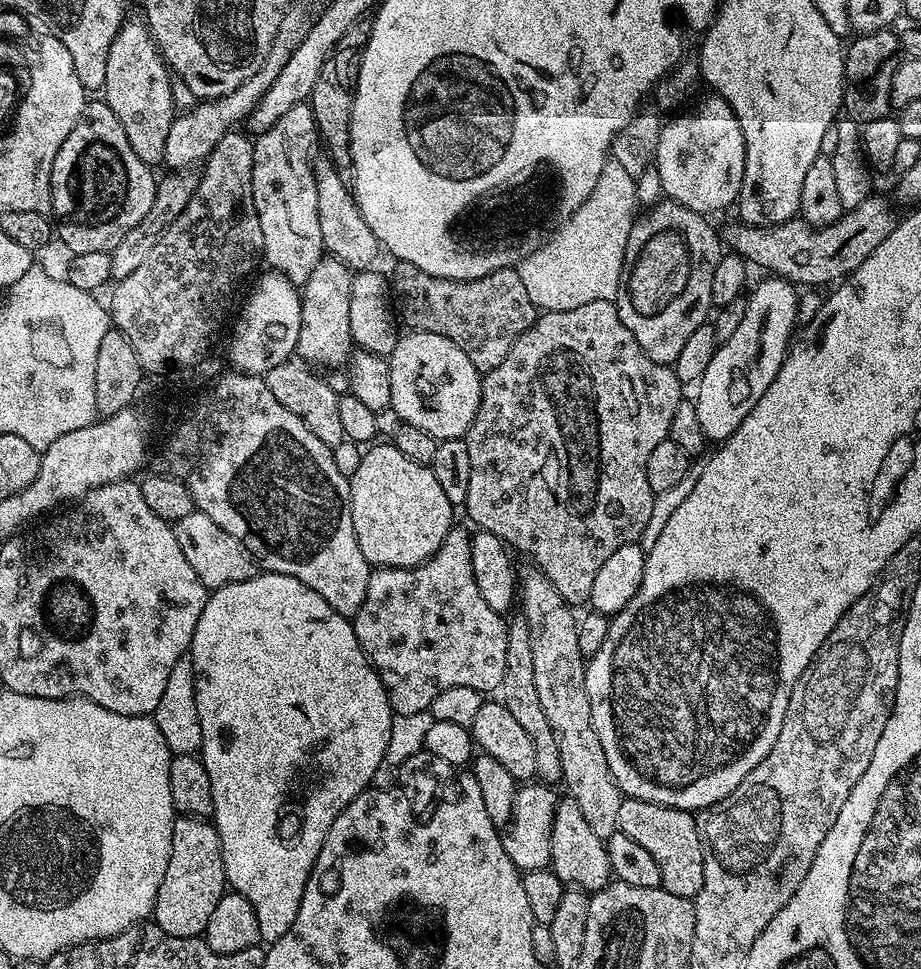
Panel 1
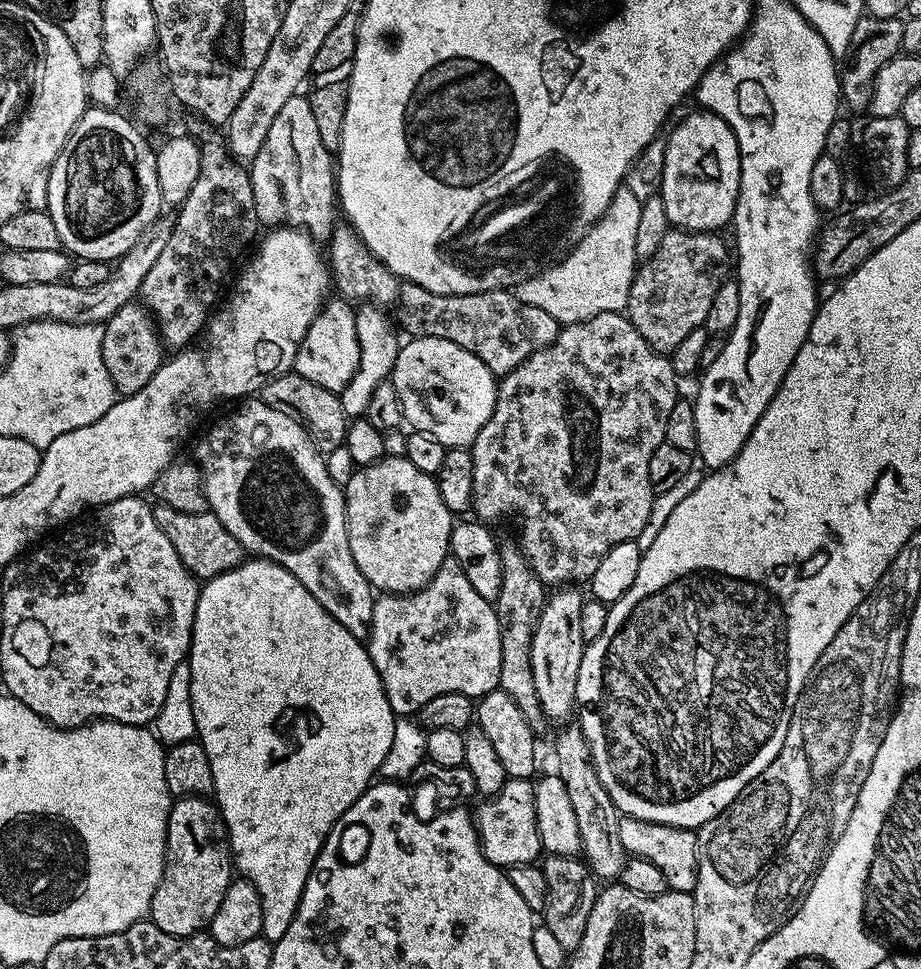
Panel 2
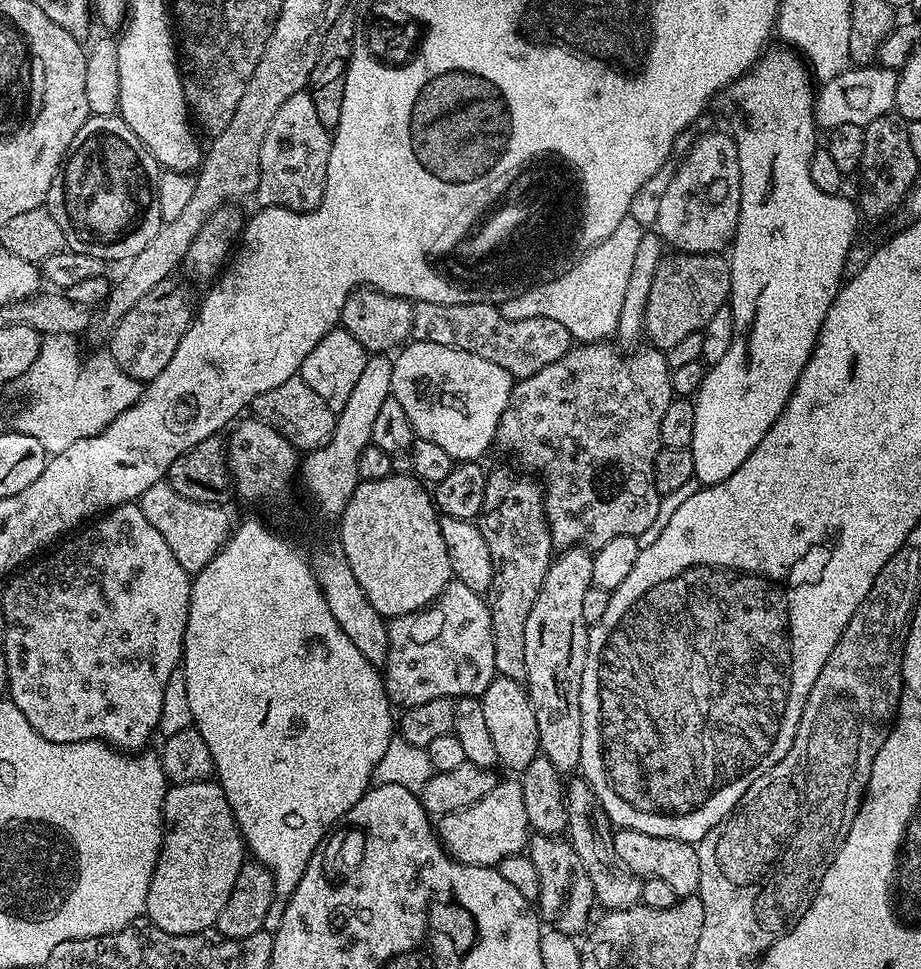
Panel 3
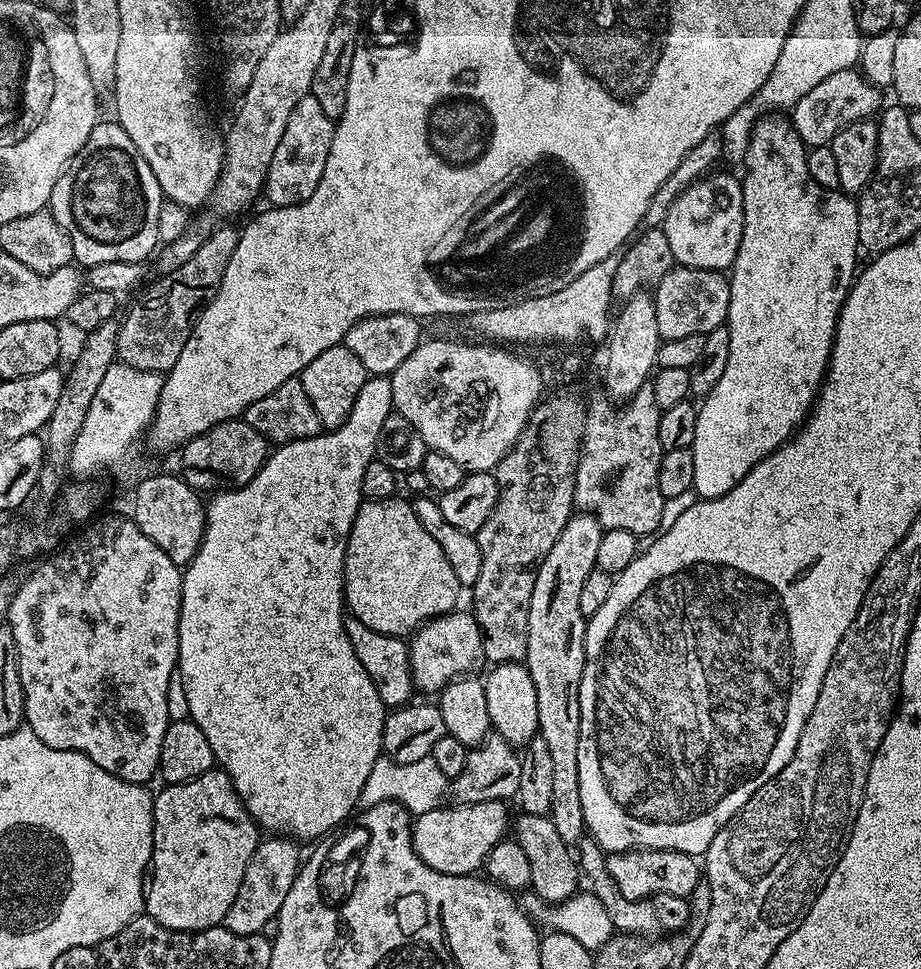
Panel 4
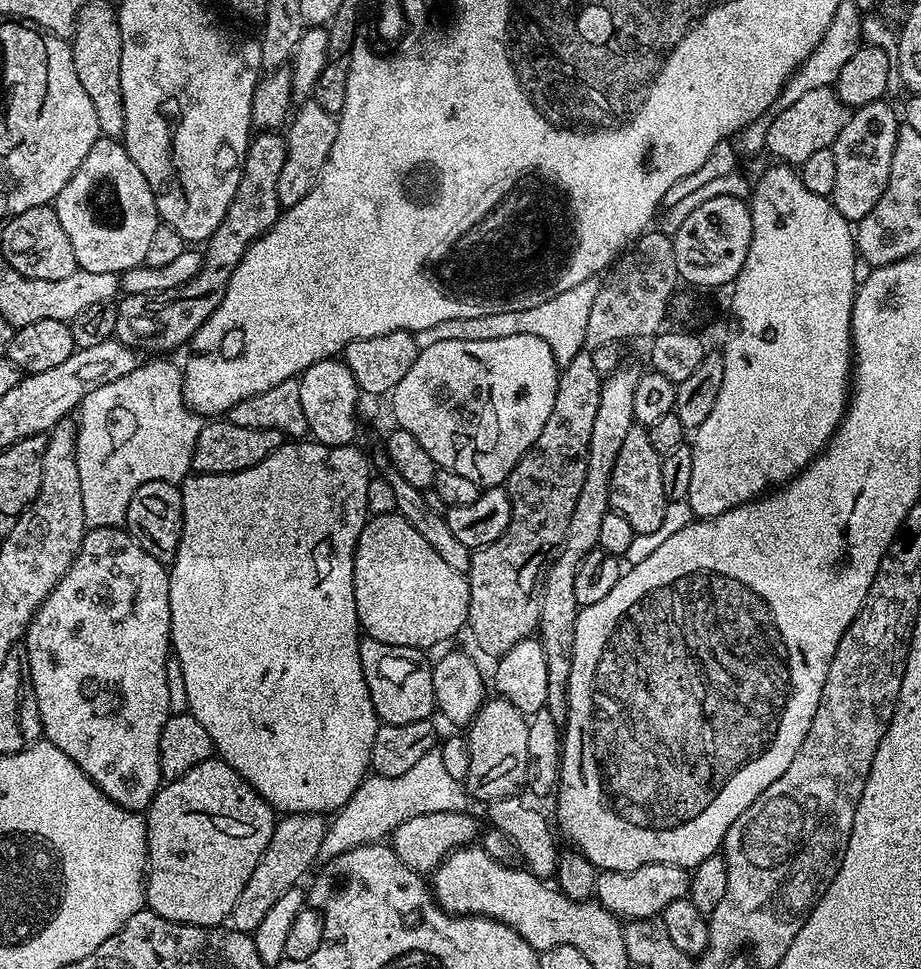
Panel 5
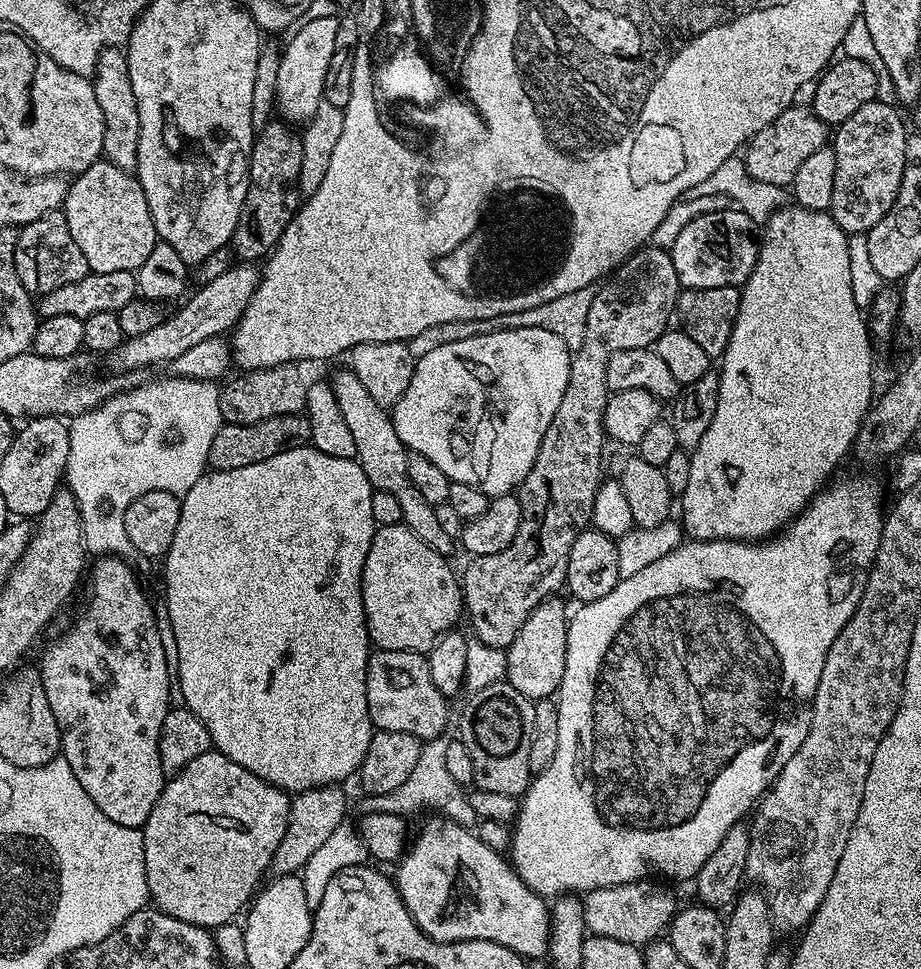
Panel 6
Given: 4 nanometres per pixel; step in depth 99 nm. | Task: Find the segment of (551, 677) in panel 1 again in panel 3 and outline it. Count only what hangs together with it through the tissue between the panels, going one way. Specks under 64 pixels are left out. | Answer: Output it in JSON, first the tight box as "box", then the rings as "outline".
{"box":[566,778,641,909],"outline":[[[583,778],[569,779],[566,784],[568,801],[568,831],[566,839],[574,846],[574,854],[582,861],[590,882],[594,885],[596,903],[601,909],[632,908],[640,903],[641,881],[632,875],[632,871],[624,867],[623,862],[614,854],[614,825],[602,806],[588,781]]]}

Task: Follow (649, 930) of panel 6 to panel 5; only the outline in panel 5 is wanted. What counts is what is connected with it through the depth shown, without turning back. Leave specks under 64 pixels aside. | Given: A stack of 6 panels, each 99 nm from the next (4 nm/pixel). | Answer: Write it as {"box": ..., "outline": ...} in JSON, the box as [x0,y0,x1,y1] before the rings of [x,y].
{"box":[595,864,689,921],"outline":[[[643,864],[629,872],[619,872],[610,870],[609,872],[600,870],[596,873],[595,899],[613,917],[624,916],[625,921],[629,920],[650,920],[659,917],[670,906],[670,902],[678,902],[689,895],[689,869],[670,866],[669,864]]]}

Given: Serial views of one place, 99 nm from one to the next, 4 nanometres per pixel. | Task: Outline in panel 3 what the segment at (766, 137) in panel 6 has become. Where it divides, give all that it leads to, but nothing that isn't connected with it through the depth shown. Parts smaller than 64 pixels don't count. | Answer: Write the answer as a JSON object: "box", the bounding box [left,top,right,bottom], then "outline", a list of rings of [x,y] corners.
{"box":[815,66,897,130],"outline":[[[849,66],[836,78],[821,83],[815,93],[817,125],[824,130],[831,130],[843,123],[853,123],[863,128],[865,124],[874,122],[874,118],[882,118],[896,107],[897,75],[894,68]]]}

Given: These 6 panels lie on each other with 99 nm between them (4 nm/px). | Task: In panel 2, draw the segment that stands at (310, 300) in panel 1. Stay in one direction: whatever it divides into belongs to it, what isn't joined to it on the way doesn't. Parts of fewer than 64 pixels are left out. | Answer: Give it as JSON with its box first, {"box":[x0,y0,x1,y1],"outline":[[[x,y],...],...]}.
{"box":[294,298,360,394],"outline":[[[343,298],[335,299],[329,299],[325,303],[320,313],[314,318],[310,330],[306,330],[306,338],[302,338],[298,346],[294,370],[309,382],[322,386],[322,390],[339,394],[341,390],[348,387],[350,378],[354,378],[354,370],[358,370],[360,347],[358,346],[356,308]]]}

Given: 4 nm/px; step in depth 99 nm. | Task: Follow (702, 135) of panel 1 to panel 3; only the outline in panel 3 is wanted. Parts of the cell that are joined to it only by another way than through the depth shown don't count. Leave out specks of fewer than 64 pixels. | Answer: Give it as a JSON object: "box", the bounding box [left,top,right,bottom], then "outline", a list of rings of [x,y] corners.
{"box":[654,131,740,254],"outline":[[[727,131],[708,132],[692,144],[692,149],[676,165],[676,173],[662,197],[661,206],[654,228],[669,249],[676,252],[706,254],[723,253],[731,245],[736,234],[736,223],[740,217],[740,171],[738,170],[738,150],[736,141]]]}

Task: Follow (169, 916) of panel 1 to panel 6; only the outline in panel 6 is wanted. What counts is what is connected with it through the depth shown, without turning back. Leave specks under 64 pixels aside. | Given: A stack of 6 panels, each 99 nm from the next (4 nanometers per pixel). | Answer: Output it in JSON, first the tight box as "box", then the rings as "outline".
{"box":[144,750,290,930],"outline":[[[210,750],[206,754],[198,754],[190,766],[186,766],[175,776],[165,783],[162,794],[158,794],[158,802],[150,810],[150,818],[146,818],[144,827],[144,865],[146,866],[146,882],[148,883],[148,895],[151,903],[160,911],[178,918],[182,922],[190,922],[199,928],[215,930],[223,924],[233,923],[237,919],[236,915],[243,913],[249,907],[250,901],[257,895],[261,887],[260,879],[272,867],[274,850],[278,850],[278,842],[282,842],[282,834],[286,834],[286,822],[288,821],[288,805],[290,803],[289,793],[283,792],[281,788],[276,788],[270,782],[258,778],[258,774],[250,774],[238,762],[226,758],[221,752]]]}

